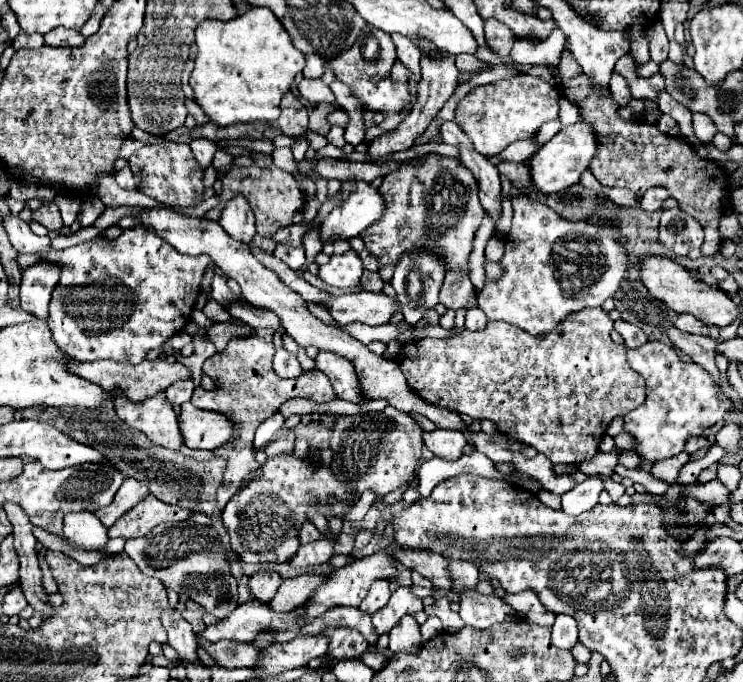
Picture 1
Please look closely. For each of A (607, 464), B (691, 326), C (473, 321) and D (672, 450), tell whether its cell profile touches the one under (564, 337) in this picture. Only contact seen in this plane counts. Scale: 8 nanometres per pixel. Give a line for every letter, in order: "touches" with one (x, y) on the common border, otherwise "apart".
A: touches (587, 460)
B: apart
C: touches (477, 330)
D: touches (644, 383)

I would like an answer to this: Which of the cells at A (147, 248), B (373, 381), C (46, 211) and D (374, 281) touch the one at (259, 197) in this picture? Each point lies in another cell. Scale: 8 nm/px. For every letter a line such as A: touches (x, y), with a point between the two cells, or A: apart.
A: apart
B: touches (210, 219)
C: apart
D: apart

